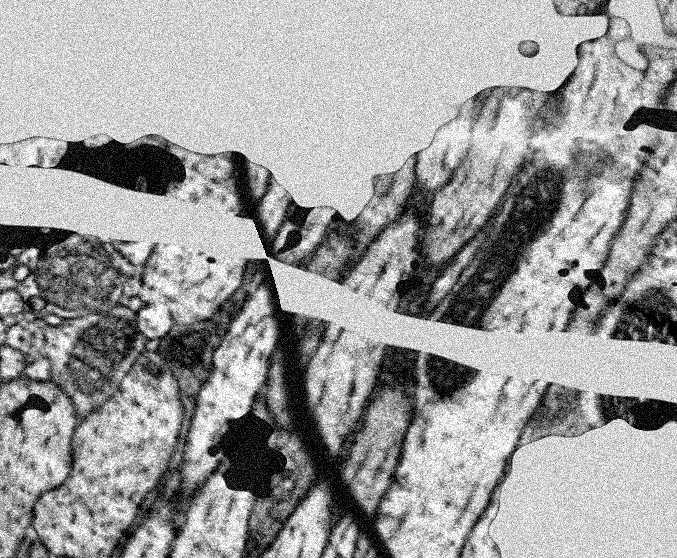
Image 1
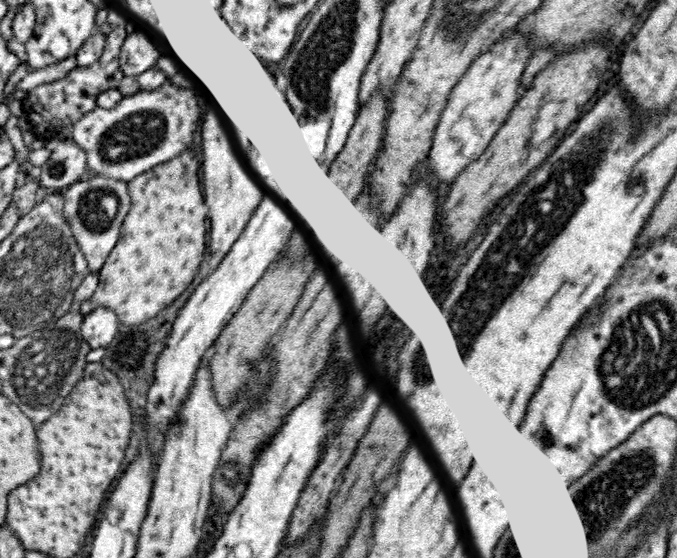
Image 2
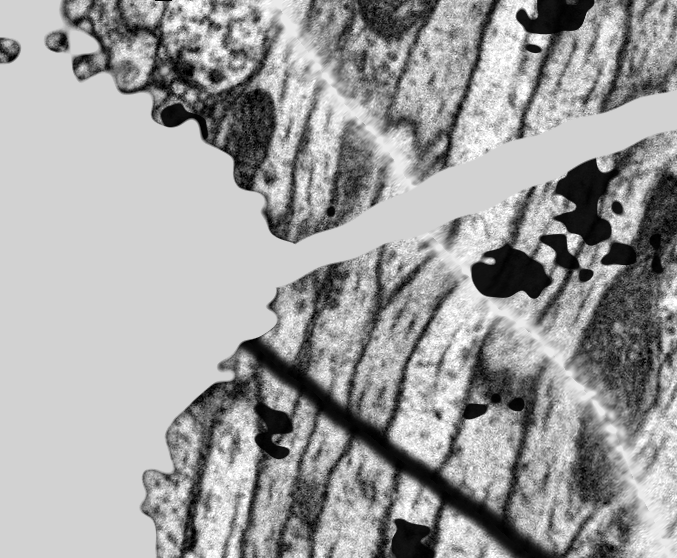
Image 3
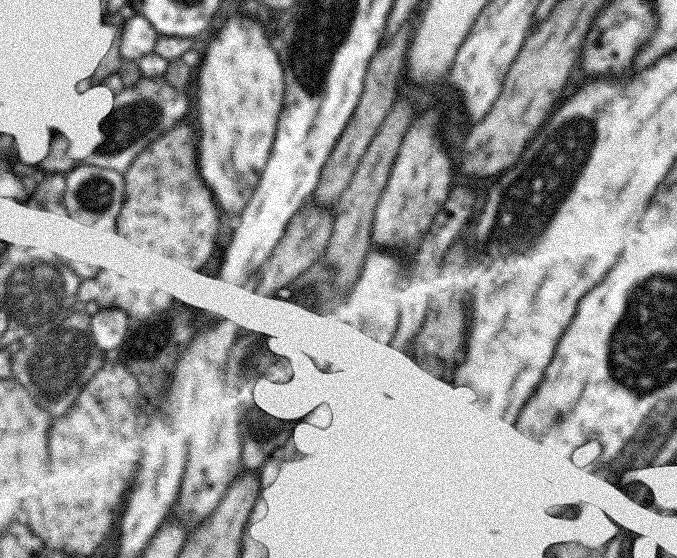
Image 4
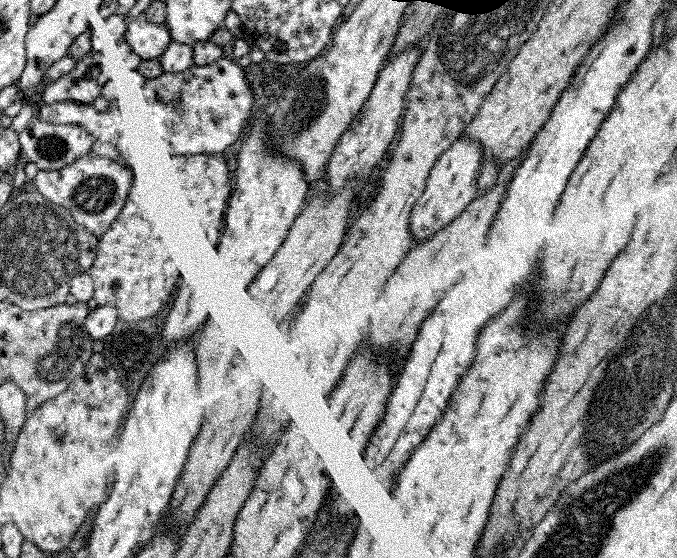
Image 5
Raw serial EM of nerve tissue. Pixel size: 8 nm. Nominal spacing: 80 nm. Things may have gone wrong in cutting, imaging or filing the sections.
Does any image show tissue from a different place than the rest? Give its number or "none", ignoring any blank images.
none

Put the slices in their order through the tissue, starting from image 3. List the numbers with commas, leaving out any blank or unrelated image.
3, 5, 1, 2, 4

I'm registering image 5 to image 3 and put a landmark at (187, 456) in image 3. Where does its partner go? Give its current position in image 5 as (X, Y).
(106, 426)

